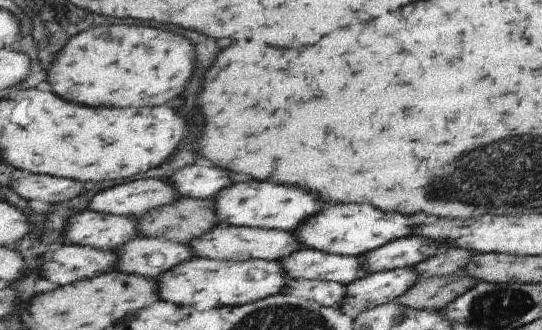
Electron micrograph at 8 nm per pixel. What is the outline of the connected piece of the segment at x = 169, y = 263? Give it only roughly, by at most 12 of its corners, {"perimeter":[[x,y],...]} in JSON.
{"perimeter":[[160,237],[128,241],[119,271],[159,278],[194,259],[194,247]]}

